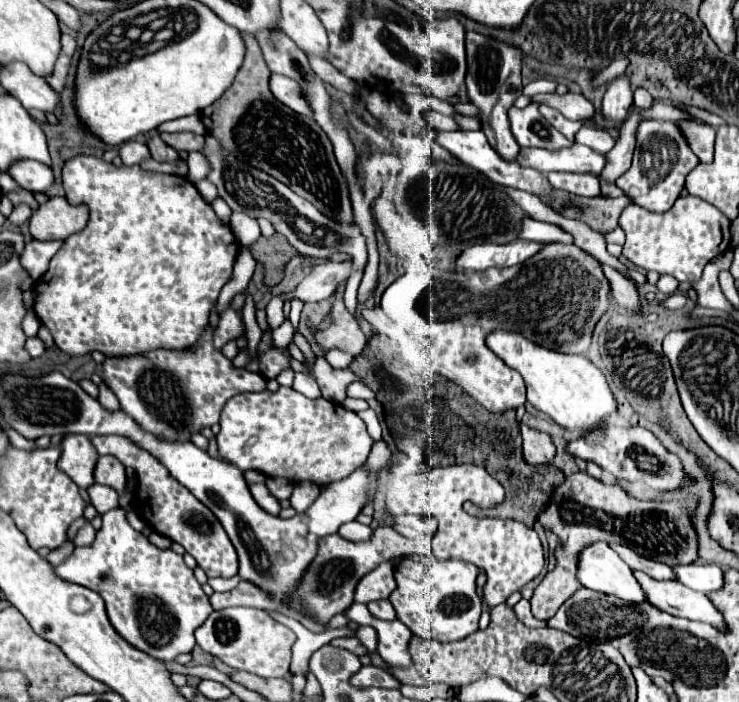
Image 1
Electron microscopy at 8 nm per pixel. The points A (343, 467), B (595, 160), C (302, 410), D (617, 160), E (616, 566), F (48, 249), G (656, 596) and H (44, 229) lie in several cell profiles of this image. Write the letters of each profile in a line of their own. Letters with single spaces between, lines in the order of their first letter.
A C
B
D
E
F
G
H

